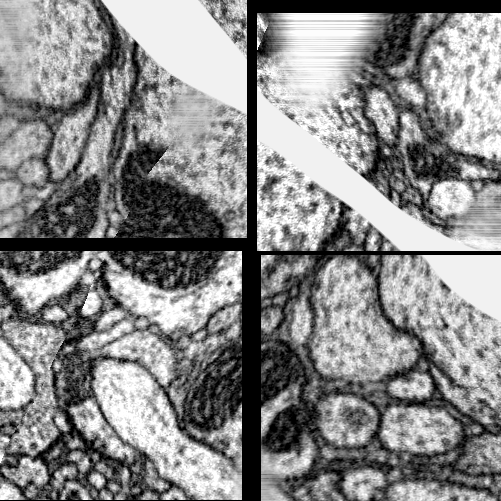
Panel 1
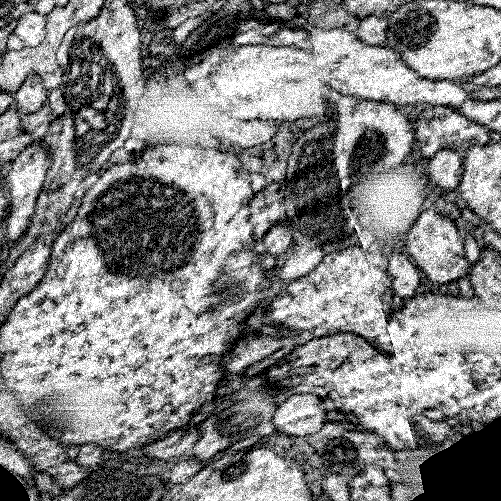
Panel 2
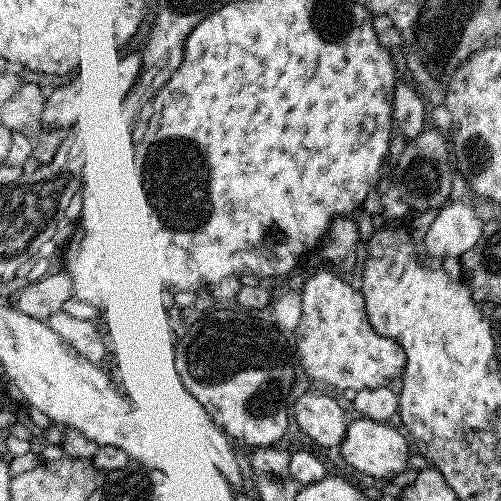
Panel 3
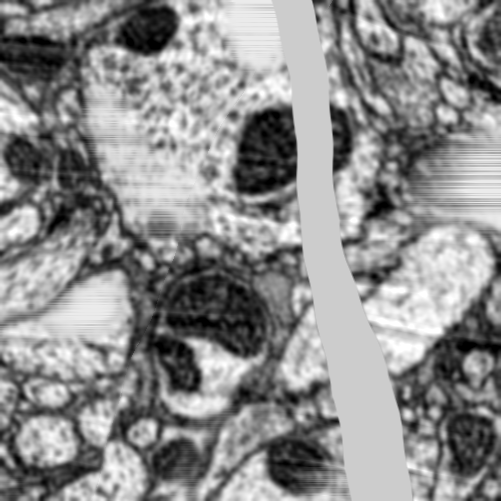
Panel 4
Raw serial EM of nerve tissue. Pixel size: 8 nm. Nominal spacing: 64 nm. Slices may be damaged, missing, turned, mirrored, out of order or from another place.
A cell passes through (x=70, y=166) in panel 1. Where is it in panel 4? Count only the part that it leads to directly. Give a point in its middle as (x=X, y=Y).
(x=374, y=33)

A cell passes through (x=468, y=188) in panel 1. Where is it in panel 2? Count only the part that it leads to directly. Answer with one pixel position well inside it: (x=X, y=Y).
(x=300, y=415)

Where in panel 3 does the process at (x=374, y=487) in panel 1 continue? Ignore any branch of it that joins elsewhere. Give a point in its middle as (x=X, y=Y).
(x=304, y=468)

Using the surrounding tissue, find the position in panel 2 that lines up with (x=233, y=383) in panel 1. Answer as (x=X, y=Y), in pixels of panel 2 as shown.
(x=322, y=180)

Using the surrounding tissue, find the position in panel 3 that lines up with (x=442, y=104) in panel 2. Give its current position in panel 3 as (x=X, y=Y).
(x=250, y=483)

